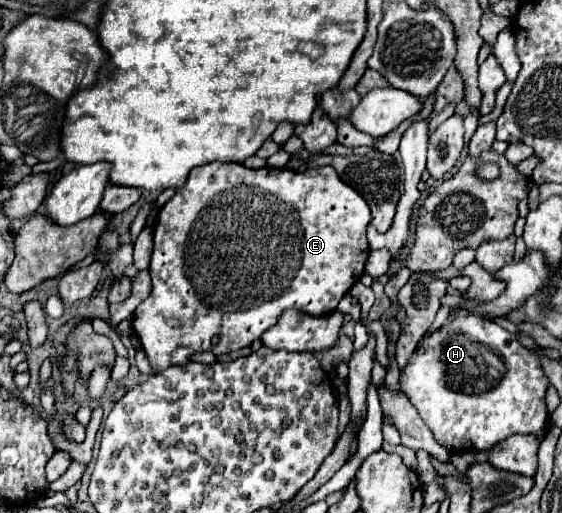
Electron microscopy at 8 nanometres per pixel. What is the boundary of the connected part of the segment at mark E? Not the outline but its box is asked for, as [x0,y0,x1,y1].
[133,162,371,372]

